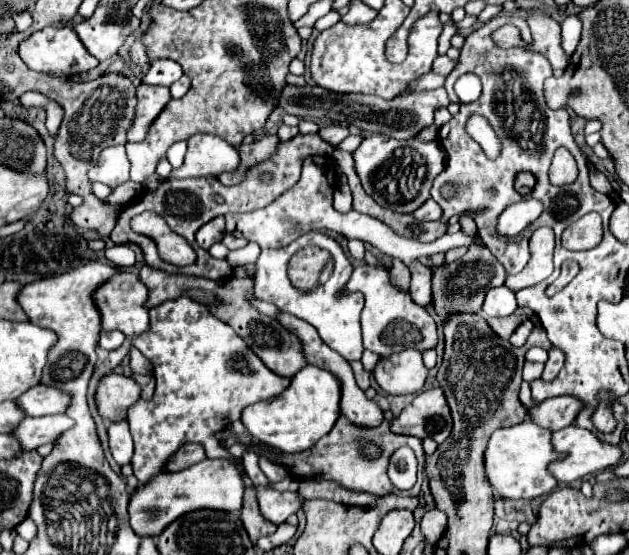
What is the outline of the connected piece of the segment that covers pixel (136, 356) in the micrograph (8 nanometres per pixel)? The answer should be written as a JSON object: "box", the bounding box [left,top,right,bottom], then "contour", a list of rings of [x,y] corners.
{"box":[130,347,152,375],"contour":[[[132,347],[132,351],[130,351],[130,369],[140,375],[152,375],[150,361],[136,347]]]}

